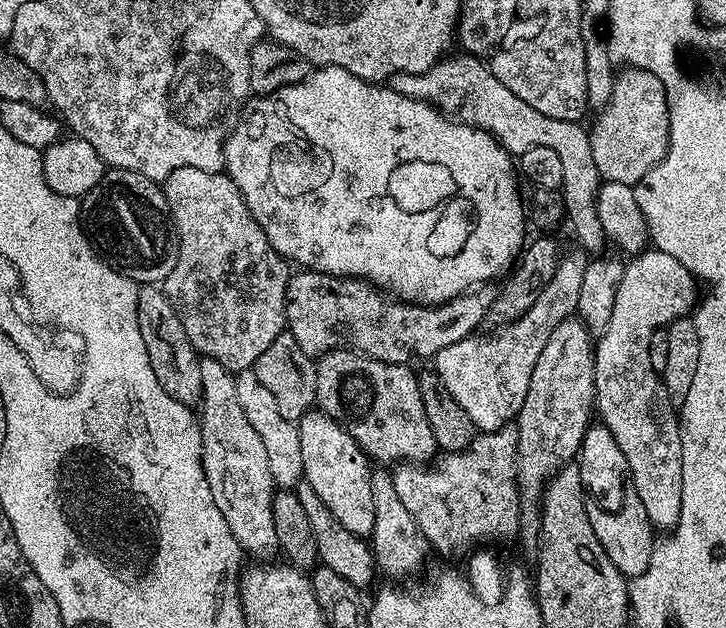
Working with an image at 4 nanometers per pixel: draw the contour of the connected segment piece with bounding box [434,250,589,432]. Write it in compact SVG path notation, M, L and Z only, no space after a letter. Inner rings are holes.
M575 251L563 253L554 278L550 278L546 290L542 290L538 302L534 302L526 314L489 331L492 332L489 336L473 334L462 342L454 342L454 346L446 346L434 357L434 371L446 390L450 390L450 398L466 410L480 432L493 432L515 421L522 402L526 402L526 390L530 390L530 374L534 374L538 354L542 354L554 326L576 312L582 274L586 274L589 257L583 251Z

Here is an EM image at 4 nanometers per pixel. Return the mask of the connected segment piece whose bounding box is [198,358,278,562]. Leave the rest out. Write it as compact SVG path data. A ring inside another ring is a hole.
M201 359L202 398L198 405L198 423L202 436L202 466L214 506L222 510L222 518L230 526L230 534L241 549L260 562L268 562L278 552L278 534L274 534L270 465L266 459L266 446L246 418L238 402L236 377L218 362Z

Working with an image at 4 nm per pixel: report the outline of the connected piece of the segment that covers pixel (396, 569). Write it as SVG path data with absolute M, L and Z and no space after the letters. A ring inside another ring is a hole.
M373 471L370 478L370 491L374 494L374 530L370 537L370 547L372 557L376 559L377 569L388 576L414 575L423 566L428 552L430 553L428 541L418 530L414 518L410 518L406 506L402 506L398 493L394 490L391 475L387 471Z

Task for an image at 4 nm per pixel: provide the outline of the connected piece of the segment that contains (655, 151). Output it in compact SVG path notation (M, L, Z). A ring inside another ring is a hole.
M633 67L621 72L612 83L608 104L595 113L596 121L590 124L588 137L590 150L594 150L594 166L598 166L601 177L635 186L668 149L670 97L653 72Z

